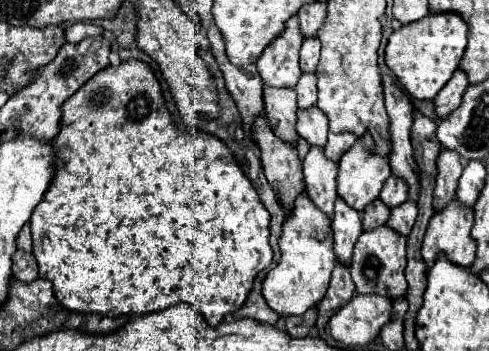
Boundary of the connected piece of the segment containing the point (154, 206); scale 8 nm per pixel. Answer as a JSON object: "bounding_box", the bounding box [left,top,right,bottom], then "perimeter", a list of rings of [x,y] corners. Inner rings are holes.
{"bounding_box":[30,59,272,327],"perimeter":[[[128,59],[120,65],[108,65],[106,69],[98,71],[70,99],[66,99],[66,103],[62,103],[60,109],[62,109],[60,133],[52,139],[56,157],[54,177],[50,181],[48,191],[44,193],[42,203],[30,217],[32,241],[34,241],[32,253],[40,265],[40,277],[52,281],[56,299],[70,311],[100,313],[110,317],[142,315],[150,311],[154,313],[154,311],[164,311],[170,305],[190,303],[206,317],[208,325],[212,327],[216,327],[228,313],[240,309],[252,289],[254,277],[272,263],[272,249],[268,245],[270,213],[262,205],[258,191],[236,163],[226,143],[204,131],[180,131],[172,121],[172,115],[160,93],[160,83],[152,67],[138,59]]]}

